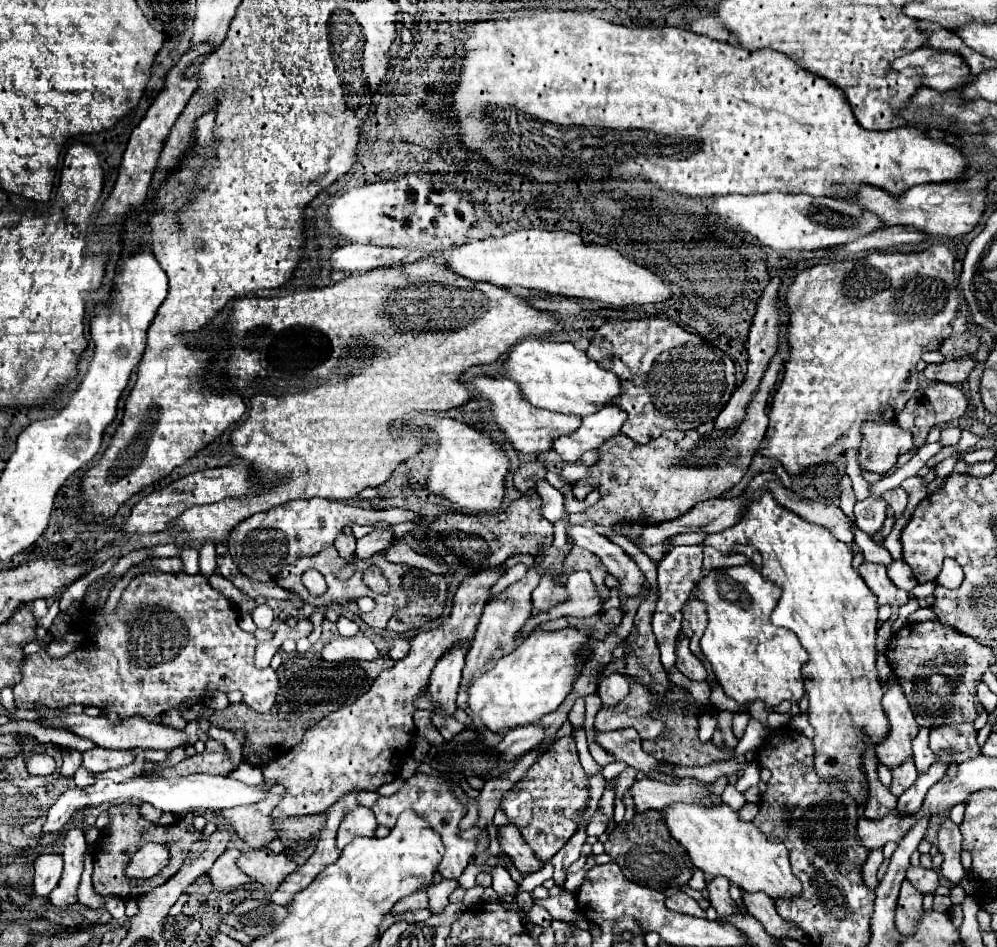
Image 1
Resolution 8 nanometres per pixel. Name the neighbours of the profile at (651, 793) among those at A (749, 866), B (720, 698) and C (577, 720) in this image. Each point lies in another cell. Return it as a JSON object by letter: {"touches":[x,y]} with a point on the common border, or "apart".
{"A":{"touches":[691,803]},"B":"apart","C":"apart"}

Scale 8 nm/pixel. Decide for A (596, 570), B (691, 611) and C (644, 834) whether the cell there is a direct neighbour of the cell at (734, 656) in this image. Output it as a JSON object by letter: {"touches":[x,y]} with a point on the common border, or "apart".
{"A":"apart","B":{"touches":[703,635]},"C":"apart"}

